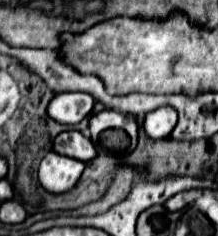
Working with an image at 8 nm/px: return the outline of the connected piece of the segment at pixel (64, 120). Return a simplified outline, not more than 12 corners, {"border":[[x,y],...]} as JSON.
{"border":[[57,93],[47,115],[77,125],[91,109],[89,93]]}

